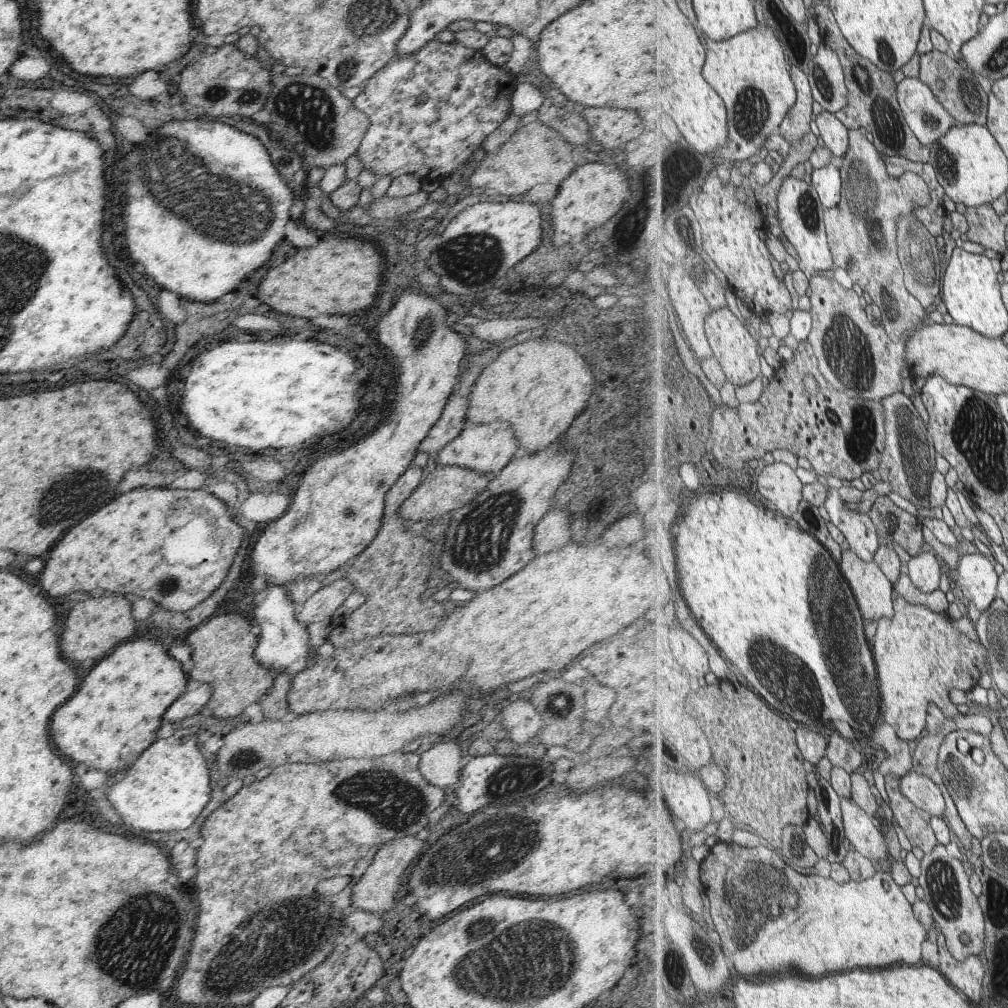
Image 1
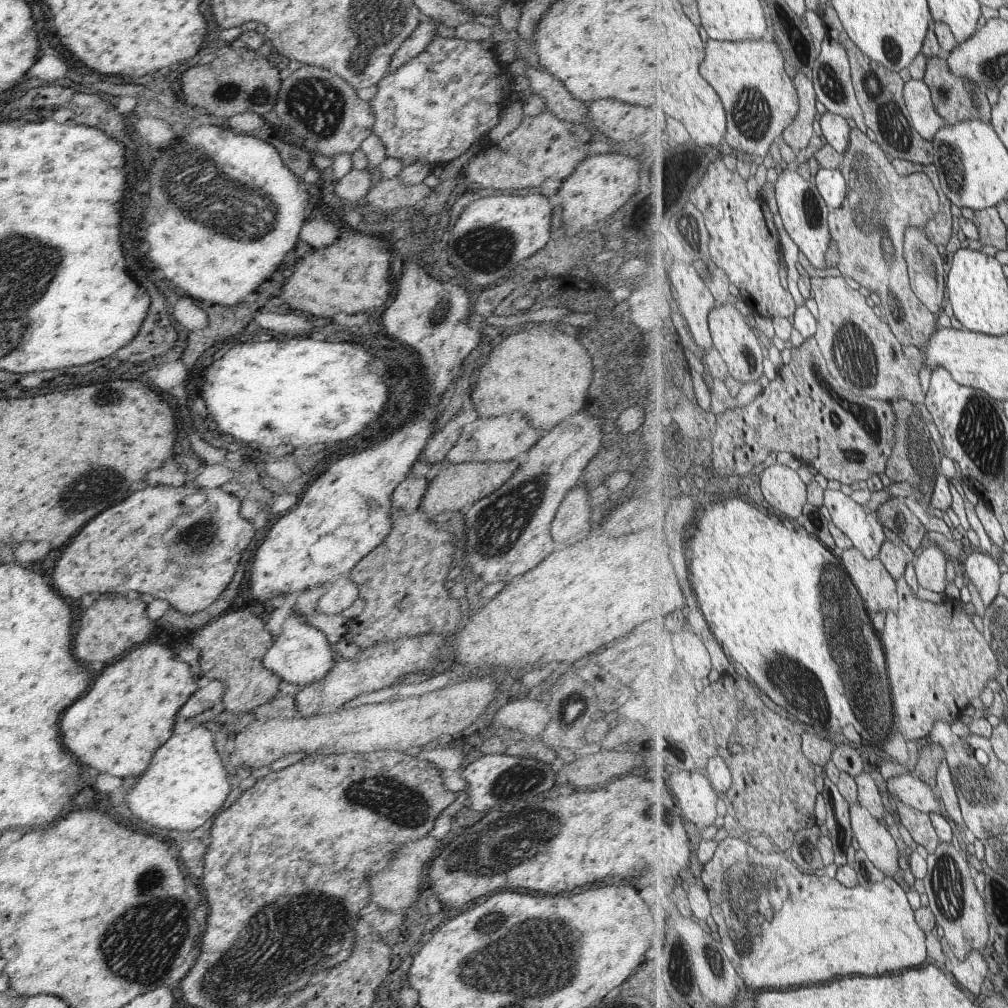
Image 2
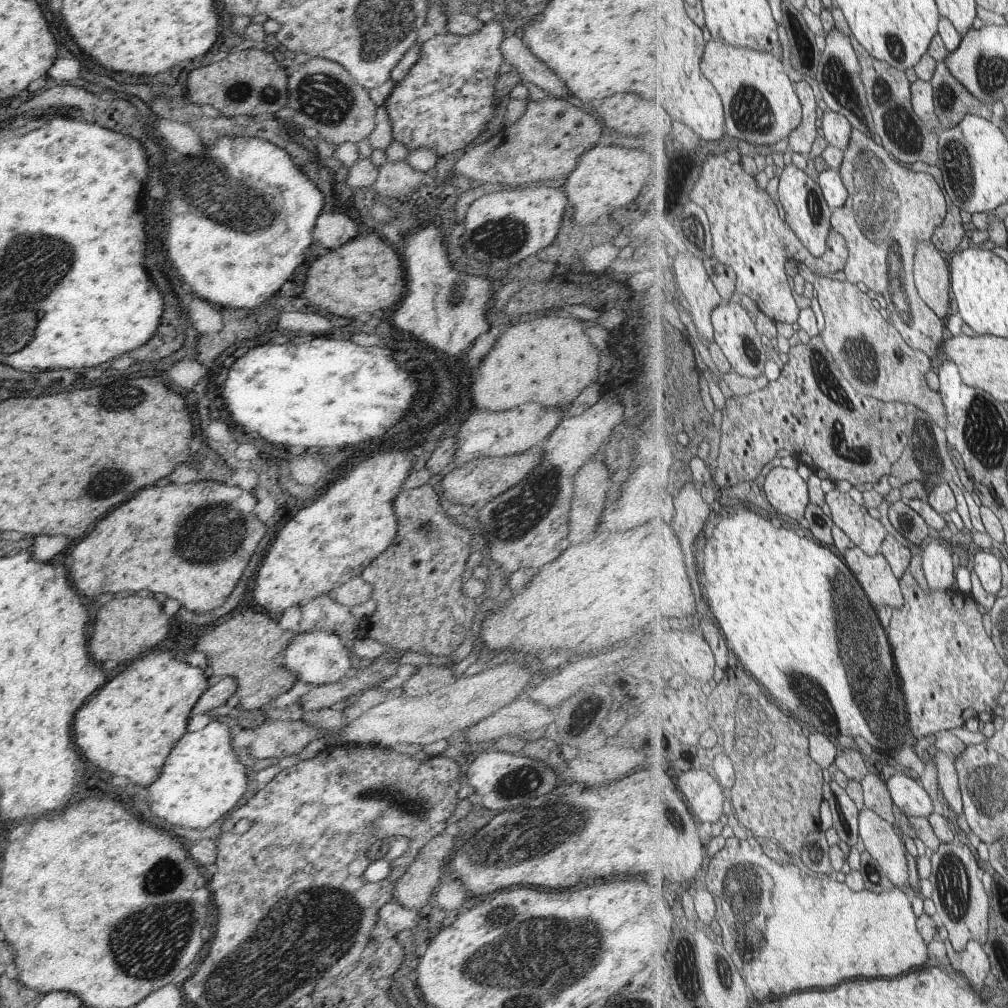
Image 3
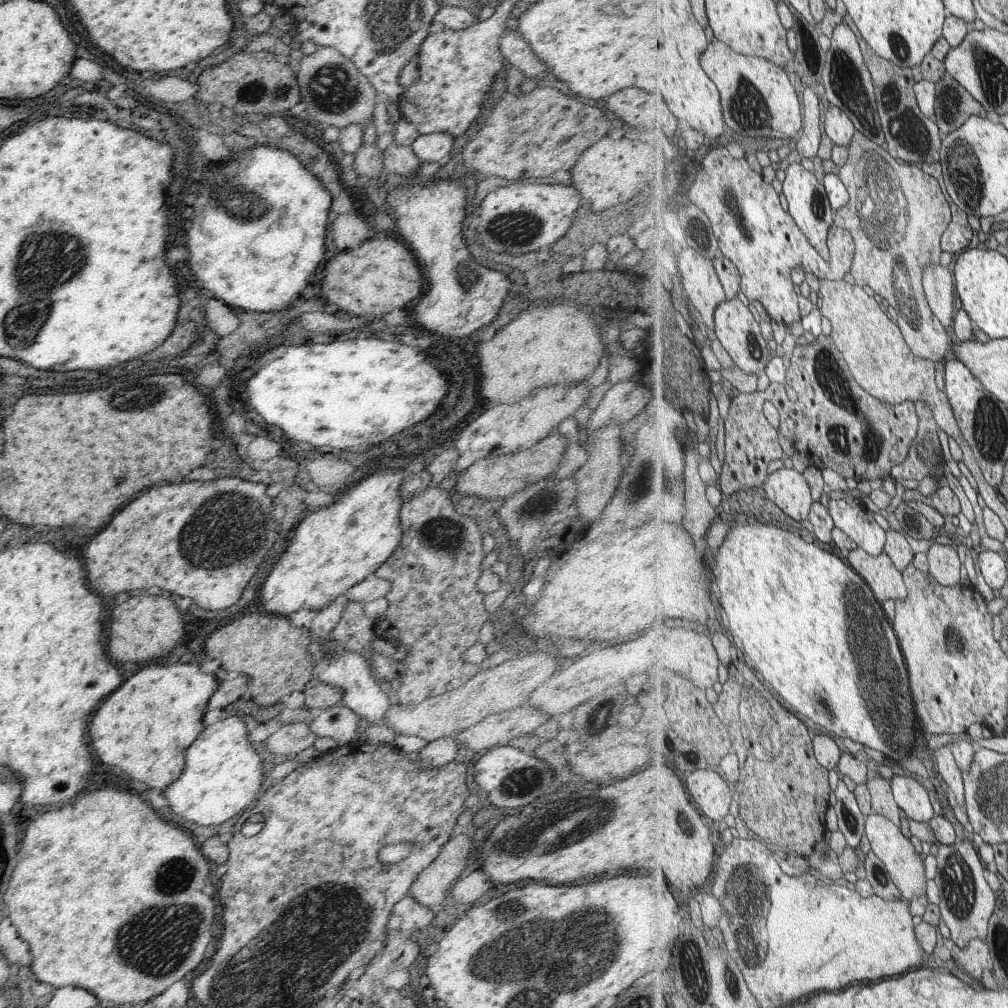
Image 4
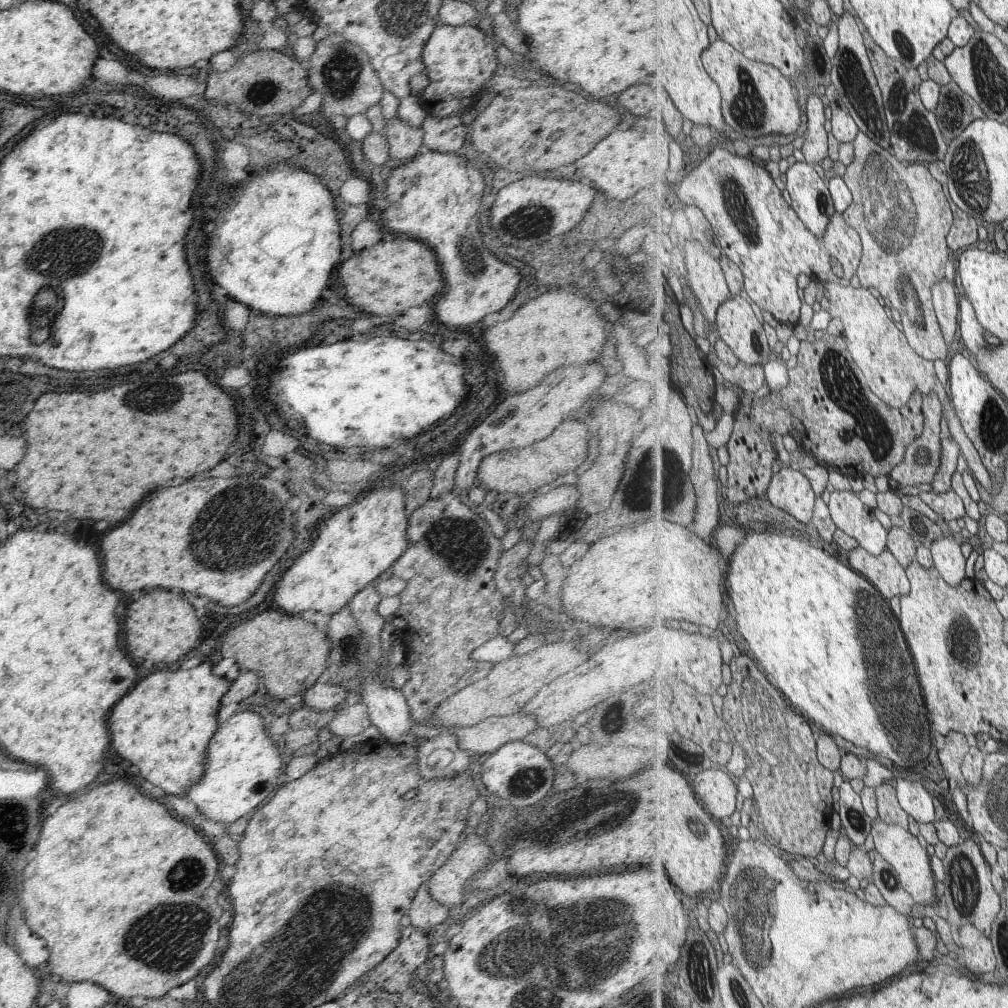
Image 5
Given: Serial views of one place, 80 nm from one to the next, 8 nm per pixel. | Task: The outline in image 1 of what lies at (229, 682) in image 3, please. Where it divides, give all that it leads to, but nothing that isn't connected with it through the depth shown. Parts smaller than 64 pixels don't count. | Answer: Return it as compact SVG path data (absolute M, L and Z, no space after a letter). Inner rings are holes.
M207 683L188 684L183 694L171 703L162 716L162 724L179 722L183 718L193 716L208 704L211 696L211 685Z

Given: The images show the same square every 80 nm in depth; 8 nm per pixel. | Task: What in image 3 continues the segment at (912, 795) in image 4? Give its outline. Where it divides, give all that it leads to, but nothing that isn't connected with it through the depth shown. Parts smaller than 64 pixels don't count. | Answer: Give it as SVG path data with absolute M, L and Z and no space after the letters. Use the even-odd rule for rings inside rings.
M907 771L895 773L887 780L894 804L906 816L931 816L933 814L932 794L920 781L914 780Z

